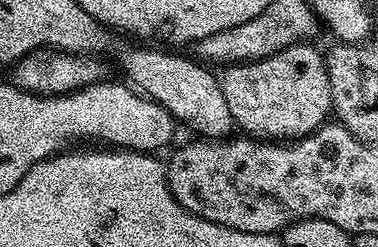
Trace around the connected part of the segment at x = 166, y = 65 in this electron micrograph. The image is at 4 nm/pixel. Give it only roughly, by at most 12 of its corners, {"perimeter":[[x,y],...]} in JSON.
{"perimeter":[[156,47],[117,60],[136,91],[198,137],[234,131],[218,73]]}

